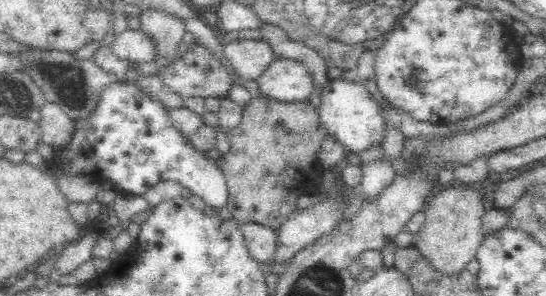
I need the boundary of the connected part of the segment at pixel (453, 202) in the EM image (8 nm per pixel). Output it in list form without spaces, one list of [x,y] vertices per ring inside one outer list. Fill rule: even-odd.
[[[453,183],[434,194],[423,207],[423,212],[425,222],[413,243],[417,253],[439,273],[453,275],[461,272],[476,256],[477,249],[486,238],[481,222],[485,212],[481,194],[472,186]]]

